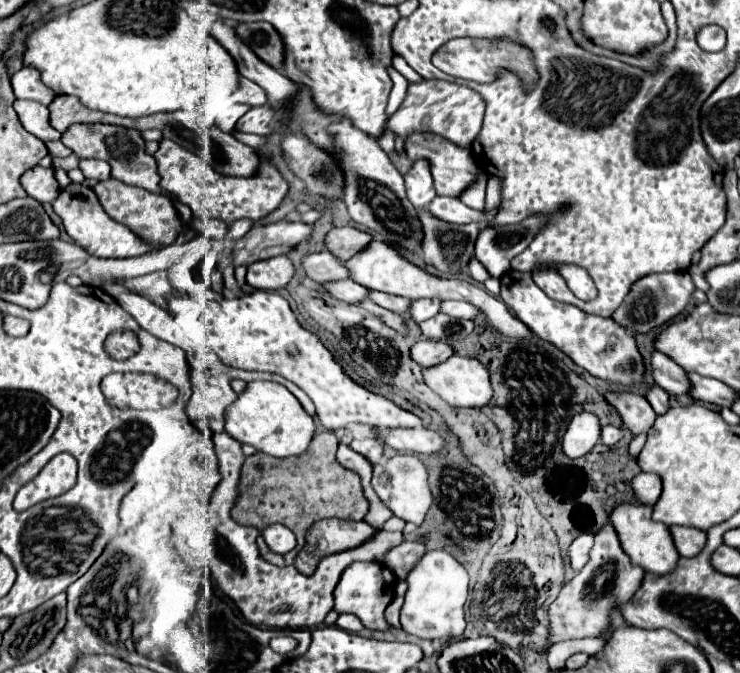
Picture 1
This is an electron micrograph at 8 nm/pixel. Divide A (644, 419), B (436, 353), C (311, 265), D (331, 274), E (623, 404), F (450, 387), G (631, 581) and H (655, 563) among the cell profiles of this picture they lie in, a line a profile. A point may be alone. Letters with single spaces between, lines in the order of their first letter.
A E
B
C D
F
G
H

